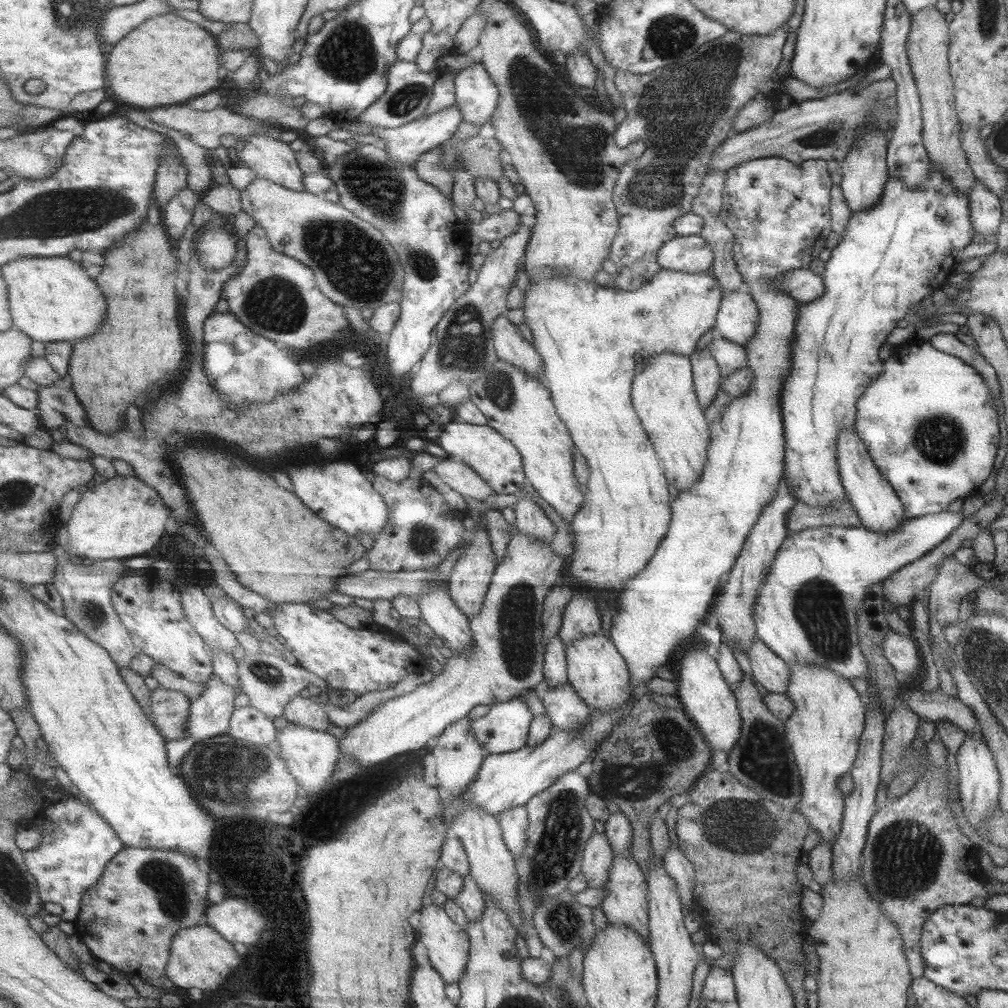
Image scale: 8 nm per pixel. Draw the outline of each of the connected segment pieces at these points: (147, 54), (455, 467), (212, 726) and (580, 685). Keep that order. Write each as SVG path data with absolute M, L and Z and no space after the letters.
M180 14L156 16L114 48L110 56L112 90L122 100L146 108L189 104L222 84L223 50L218 37Z
M449 456L440 460L434 468L446 484L463 496L482 501L497 493L494 486L464 460Z
M217 675L208 684L209 688L192 705L189 736L197 743L218 735L229 736L238 704L235 686L226 684Z
M602 632L575 640L569 645L569 676L579 695L590 705L590 710L609 712L619 710L631 700L631 678L629 666L621 651L614 648Z

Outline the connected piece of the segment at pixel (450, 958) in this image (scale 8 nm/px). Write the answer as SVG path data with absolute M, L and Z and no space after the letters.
M435 903L424 908L421 921L422 925L418 928L419 940L429 951L431 962L442 973L448 984L460 984L469 968L473 949L473 940L469 931L450 916L445 906L438 906Z

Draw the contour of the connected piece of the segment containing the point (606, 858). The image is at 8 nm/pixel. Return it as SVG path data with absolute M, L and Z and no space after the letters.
M595 832L590 837L583 866L583 873L588 877L590 887L602 888L607 883L614 859L608 837L604 832Z

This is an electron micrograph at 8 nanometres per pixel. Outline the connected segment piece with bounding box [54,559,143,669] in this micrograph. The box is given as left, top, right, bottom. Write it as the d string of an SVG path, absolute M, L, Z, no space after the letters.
M120 559L80 562L79 564L70 564L70 566L61 564L58 567L54 583L65 602L67 617L88 638L109 650L120 669L132 669L134 659L143 652L135 642L129 627L122 620L121 614L116 610L113 601L114 586L117 586L123 576L131 572L132 569L126 567L124 560Z

